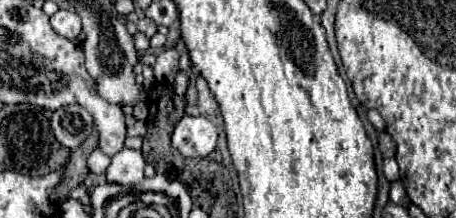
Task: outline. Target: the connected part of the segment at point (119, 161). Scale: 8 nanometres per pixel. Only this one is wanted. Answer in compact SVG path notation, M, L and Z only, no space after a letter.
M123 148L121 152L117 152L117 156L111 158L111 164L107 168L107 182L133 186L143 180L143 168L145 160L141 150Z

